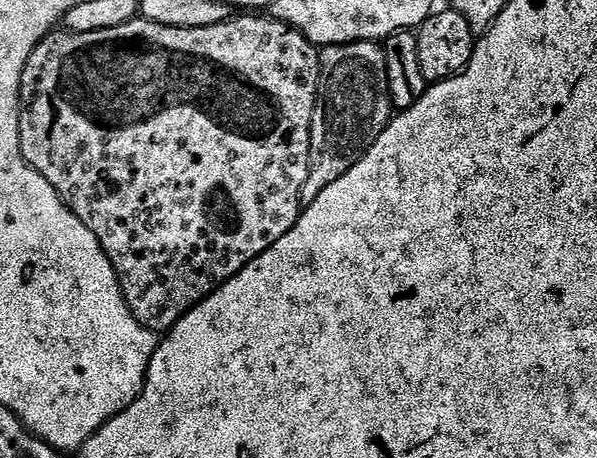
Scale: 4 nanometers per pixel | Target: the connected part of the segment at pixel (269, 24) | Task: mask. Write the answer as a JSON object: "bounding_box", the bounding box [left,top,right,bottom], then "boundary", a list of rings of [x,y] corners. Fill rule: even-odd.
{"bounding_box":[19,16,321,332],"boundary":[[[138,16],[132,22],[119,24],[119,28],[107,28],[103,32],[71,32],[62,29],[60,32],[48,34],[35,48],[35,52],[31,52],[21,81],[21,123],[19,124],[21,151],[27,160],[27,164],[34,166],[43,176],[43,180],[47,180],[47,184],[51,184],[51,188],[55,188],[55,192],[61,197],[65,207],[71,212],[75,212],[75,216],[79,216],[79,220],[83,220],[83,224],[87,224],[87,228],[91,228],[91,232],[95,232],[103,252],[109,257],[115,268],[123,296],[127,300],[135,320],[139,320],[139,324],[143,324],[148,330],[154,332],[167,332],[191,307],[198,306],[208,294],[218,290],[224,282],[231,280],[247,264],[251,264],[251,260],[255,260],[263,252],[267,252],[267,248],[271,248],[271,244],[283,240],[283,236],[287,236],[287,232],[291,232],[291,228],[297,223],[297,218],[301,215],[303,209],[301,189],[303,188],[303,180],[307,180],[307,172],[309,171],[311,120],[317,103],[317,85],[319,84],[320,71],[321,56],[318,47],[312,46],[294,26],[288,26],[268,16],[262,16],[262,18],[237,18],[237,16],[233,16],[223,24],[211,24],[211,28],[171,28],[163,24],[148,22],[145,18]]]}

